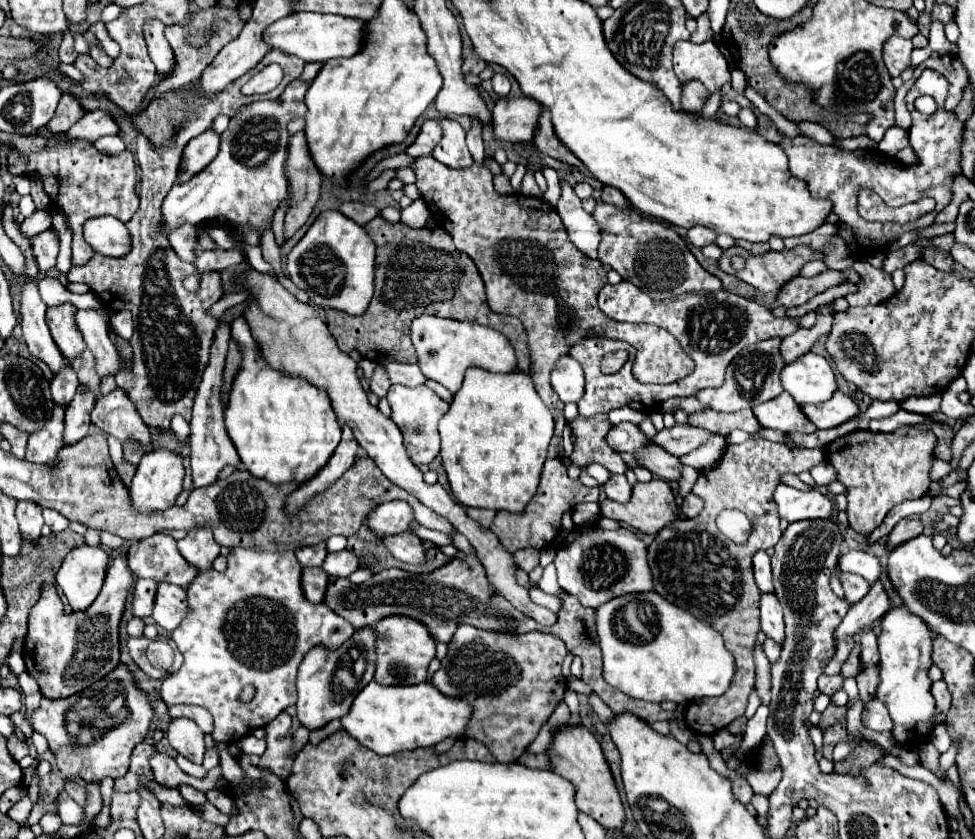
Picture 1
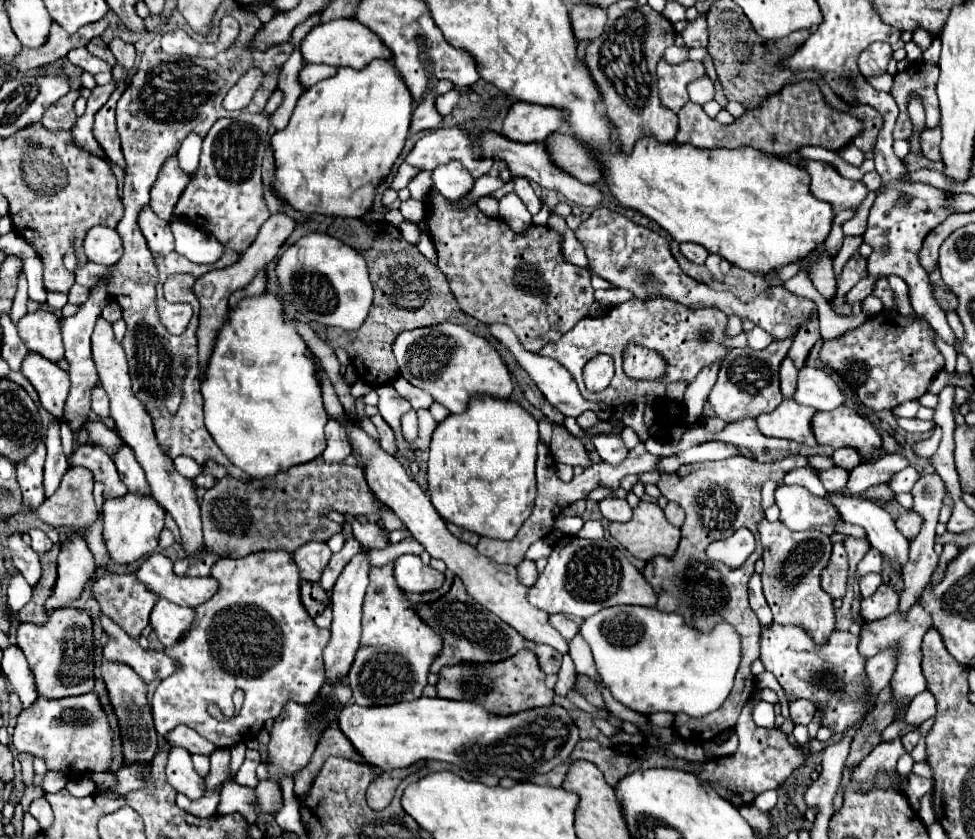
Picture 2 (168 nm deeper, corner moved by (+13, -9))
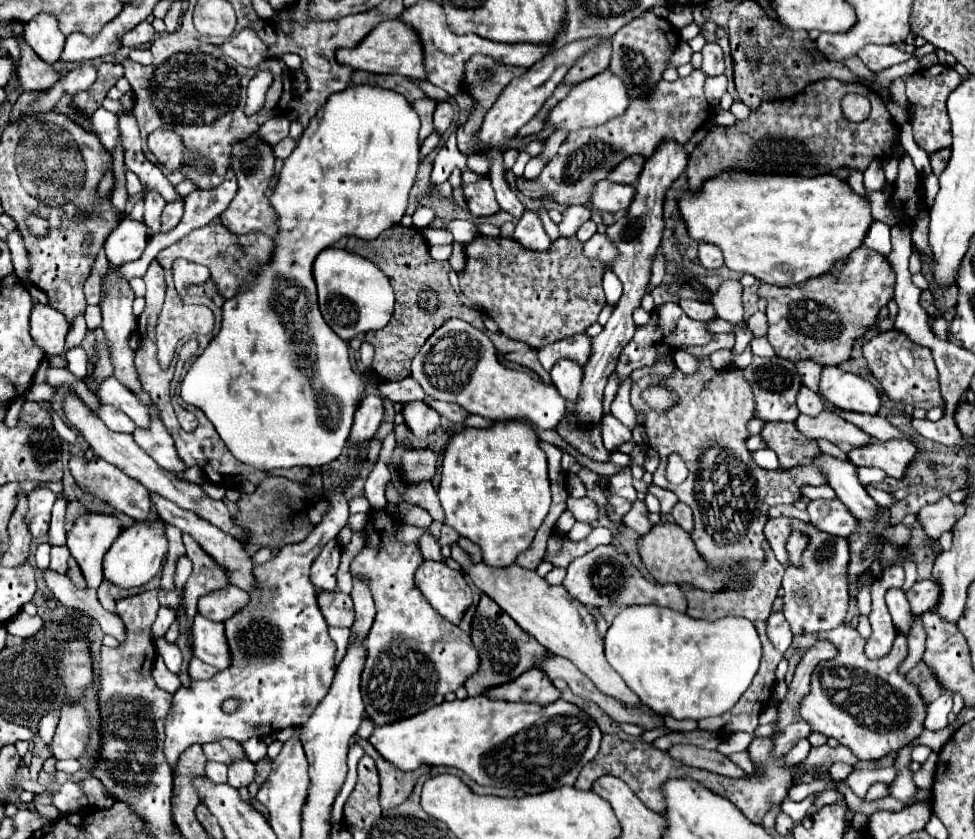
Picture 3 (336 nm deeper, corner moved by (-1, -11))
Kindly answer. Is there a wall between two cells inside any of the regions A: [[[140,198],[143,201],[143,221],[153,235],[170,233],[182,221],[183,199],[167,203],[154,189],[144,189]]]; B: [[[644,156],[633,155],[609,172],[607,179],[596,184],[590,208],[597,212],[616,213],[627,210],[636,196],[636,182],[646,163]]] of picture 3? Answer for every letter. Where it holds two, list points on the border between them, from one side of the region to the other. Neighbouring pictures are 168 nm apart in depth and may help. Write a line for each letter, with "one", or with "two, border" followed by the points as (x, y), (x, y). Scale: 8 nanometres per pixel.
A: two, border (166, 202), (160, 214), (161, 232)
B: two, border (606, 179), (617, 183), (634, 185)

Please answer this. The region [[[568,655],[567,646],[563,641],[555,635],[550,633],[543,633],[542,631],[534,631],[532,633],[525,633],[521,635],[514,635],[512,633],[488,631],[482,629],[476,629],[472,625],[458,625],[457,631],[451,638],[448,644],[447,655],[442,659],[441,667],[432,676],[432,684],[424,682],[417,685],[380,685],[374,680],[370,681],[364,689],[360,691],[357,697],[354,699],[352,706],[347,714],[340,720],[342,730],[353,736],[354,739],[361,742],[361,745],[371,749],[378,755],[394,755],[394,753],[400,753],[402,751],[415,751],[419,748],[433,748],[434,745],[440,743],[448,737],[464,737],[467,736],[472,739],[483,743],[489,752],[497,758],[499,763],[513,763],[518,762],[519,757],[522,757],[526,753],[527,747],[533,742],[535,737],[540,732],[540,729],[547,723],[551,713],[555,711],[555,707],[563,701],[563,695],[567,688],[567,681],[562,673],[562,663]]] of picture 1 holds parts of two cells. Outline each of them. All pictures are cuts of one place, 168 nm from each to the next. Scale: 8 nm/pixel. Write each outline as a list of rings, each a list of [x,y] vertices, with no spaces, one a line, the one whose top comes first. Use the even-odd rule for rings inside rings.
[[[458,625],[448,644],[447,655],[440,661],[441,667],[432,676],[432,684],[444,695],[467,701],[473,707],[473,716],[464,736],[483,743],[499,763],[518,762],[547,723],[555,707],[564,699],[567,681],[562,673],[562,663],[566,655],[567,646],[559,637],[550,633],[534,631],[514,635],[476,629],[472,625]]]
[[[370,681],[354,699],[347,714],[340,720],[342,730],[361,742],[378,755],[394,755],[402,751],[415,751],[419,748],[433,748],[448,737],[464,737],[467,725],[473,716],[473,707],[464,700],[448,697],[428,682],[417,685],[380,685]]]

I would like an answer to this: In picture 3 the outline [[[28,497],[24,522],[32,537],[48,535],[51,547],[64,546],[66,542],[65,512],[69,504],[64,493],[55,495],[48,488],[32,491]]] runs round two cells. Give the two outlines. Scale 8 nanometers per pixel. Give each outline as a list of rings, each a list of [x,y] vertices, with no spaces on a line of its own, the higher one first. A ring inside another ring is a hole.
[[[41,487],[32,491],[28,497],[27,514],[24,522],[32,537],[38,538],[47,534],[51,522],[51,511],[57,495],[48,488]]]
[[[64,493],[57,495],[57,500],[54,503],[54,507],[51,511],[51,522],[49,529],[47,529],[48,544],[51,547],[64,546],[66,542],[66,529],[65,527],[65,512],[66,507],[69,504]]]

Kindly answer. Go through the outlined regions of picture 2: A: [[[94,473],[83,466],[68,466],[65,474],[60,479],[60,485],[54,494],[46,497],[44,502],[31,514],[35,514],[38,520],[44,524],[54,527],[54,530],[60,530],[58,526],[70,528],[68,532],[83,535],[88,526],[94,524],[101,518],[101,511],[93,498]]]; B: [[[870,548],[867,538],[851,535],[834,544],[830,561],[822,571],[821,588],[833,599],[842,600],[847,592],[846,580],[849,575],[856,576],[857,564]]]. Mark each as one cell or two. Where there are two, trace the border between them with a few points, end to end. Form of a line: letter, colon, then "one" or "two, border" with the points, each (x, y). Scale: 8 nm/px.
A: one
B: two, border (842, 542), (841, 544), (848, 562), (849, 574)

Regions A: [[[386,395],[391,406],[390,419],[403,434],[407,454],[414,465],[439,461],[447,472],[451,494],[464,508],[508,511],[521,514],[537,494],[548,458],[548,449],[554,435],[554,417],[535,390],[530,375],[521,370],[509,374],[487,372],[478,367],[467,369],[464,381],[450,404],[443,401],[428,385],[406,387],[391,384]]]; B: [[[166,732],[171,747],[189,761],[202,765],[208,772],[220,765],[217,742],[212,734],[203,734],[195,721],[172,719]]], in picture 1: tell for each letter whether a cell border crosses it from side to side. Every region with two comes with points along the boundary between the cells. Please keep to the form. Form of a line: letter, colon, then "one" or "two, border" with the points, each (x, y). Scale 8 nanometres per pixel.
A: two, border (450, 404), (437, 424), (439, 433), (438, 459)
B: two, border (204, 734), (205, 752), (202, 764)

